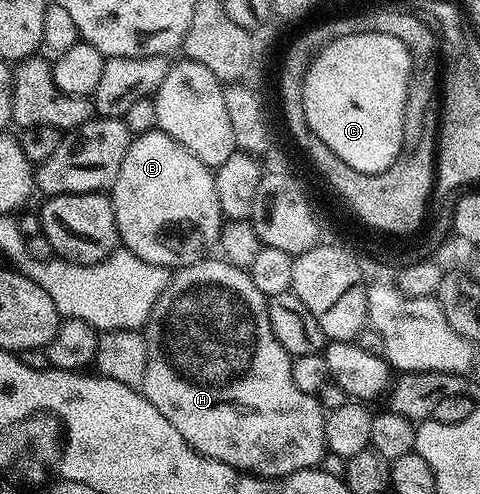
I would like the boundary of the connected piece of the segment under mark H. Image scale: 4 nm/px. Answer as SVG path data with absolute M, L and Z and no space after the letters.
M219 256L211 257L204 257L191 266L176 269L170 275L167 287L163 289L161 296L157 296L145 327L147 363L141 392L147 397L149 404L153 404L153 408L157 408L157 412L161 412L161 416L165 416L165 420L169 420L169 424L173 424L173 428L177 428L177 432L185 436L187 443L197 453L229 464L234 470L242 470L244 474L253 474L256 478L284 478L298 470L318 467L324 454L328 453L325 444L325 411L316 395L300 392L297 384L293 384L292 357L285 352L285 348L281 348L281 344L277 344L277 336L273 336L273 328L269 328L268 298L257 292L257 284L253 284L250 273L244 267L224 262Z

